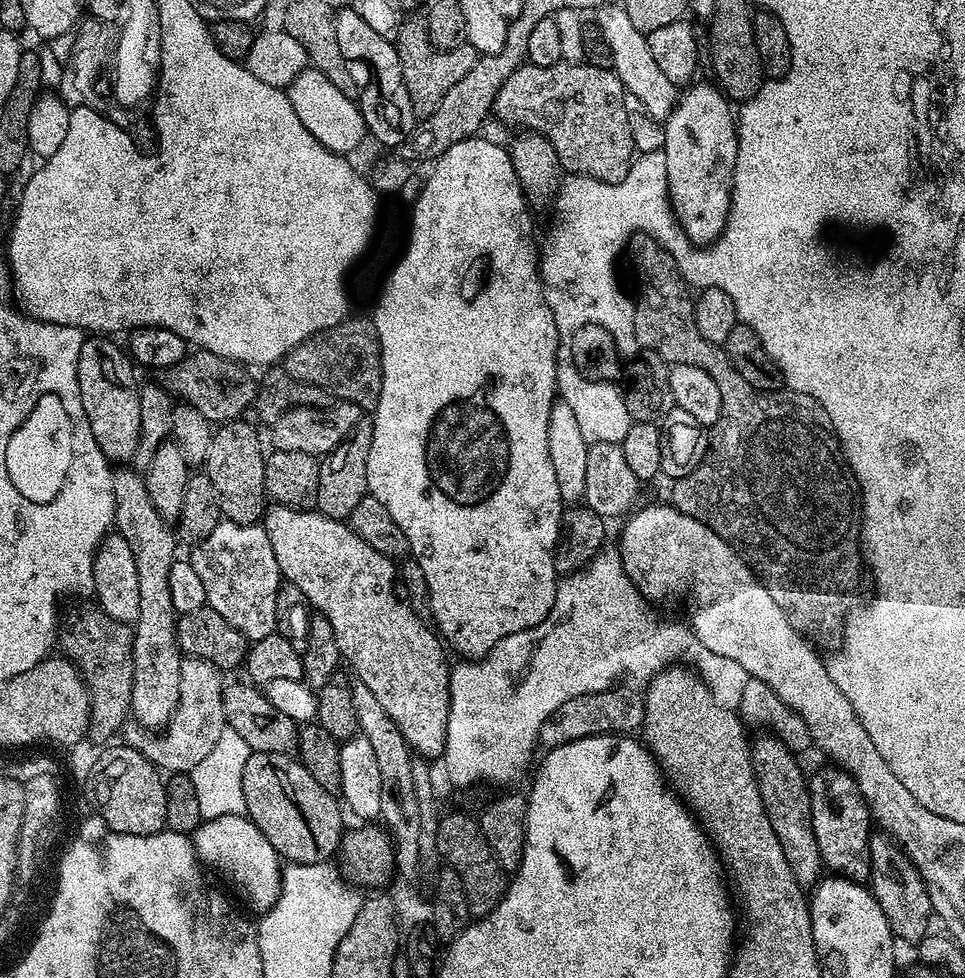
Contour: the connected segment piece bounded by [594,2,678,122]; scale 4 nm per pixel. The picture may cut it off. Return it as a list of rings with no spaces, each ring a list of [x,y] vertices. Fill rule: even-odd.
[[[605,2],[600,8],[595,9],[594,21],[602,38],[606,40],[606,45],[610,46],[613,52],[612,68],[616,77],[624,83],[625,93],[638,98],[638,102],[642,102],[642,106],[646,106],[648,113],[656,120],[667,120],[678,99],[678,86],[670,82],[670,78],[662,74],[658,62],[654,62],[647,35],[634,27],[634,22],[630,22],[630,14],[626,14],[623,3],[620,2]]]

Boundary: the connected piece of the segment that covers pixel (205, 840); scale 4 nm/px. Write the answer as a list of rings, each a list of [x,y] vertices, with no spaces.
[[[247,815],[215,817],[204,820],[191,833],[192,849],[205,869],[217,872],[256,914],[269,912],[280,893],[282,858],[266,842],[266,834]]]

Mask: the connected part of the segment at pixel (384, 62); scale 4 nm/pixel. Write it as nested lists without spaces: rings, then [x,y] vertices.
[[[344,6],[336,12],[334,31],[338,37],[338,46],[349,62],[361,60],[372,71],[368,85],[363,85],[358,101],[360,113],[364,119],[367,135],[392,150],[399,149],[411,137],[418,118],[414,106],[410,106],[410,94],[406,94],[406,82],[402,78],[402,62],[398,62],[398,50],[389,37],[377,34],[367,22],[350,6]]]

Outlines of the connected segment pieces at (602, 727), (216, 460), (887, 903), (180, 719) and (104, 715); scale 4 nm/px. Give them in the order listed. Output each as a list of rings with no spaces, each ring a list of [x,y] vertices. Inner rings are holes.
[[[613,686],[601,692],[591,692],[582,694],[578,698],[570,698],[570,702],[562,702],[562,706],[554,710],[554,714],[546,718],[546,722],[542,722],[539,743],[544,744],[545,749],[549,749],[578,742],[578,738],[639,733],[644,727],[646,706],[643,695],[632,688],[635,687]]]
[[[224,422],[212,433],[208,457],[203,471],[218,490],[220,515],[230,522],[260,524],[266,511],[264,491],[264,461],[266,452],[260,449],[260,436],[245,422]]]
[[[887,834],[869,835],[870,846],[870,891],[872,897],[882,906],[882,914],[886,914],[888,924],[892,927],[893,937],[897,941],[905,940],[912,946],[919,945],[929,935],[928,919],[933,919],[930,894],[926,890],[926,882],[922,882],[922,874],[914,866],[914,862],[905,854],[904,849]]]
[[[184,656],[181,659],[182,682],[178,706],[170,722],[159,734],[153,734],[139,726],[128,726],[123,729],[123,743],[136,748],[151,764],[168,774],[190,774],[210,749],[222,738],[225,728],[222,698],[224,697],[225,677],[221,669],[215,668],[208,660],[197,656]]]
[[[99,607],[80,612],[68,625],[63,625],[58,644],[63,655],[75,664],[84,685],[88,687],[88,735],[91,740],[111,741],[112,735],[125,727],[132,706],[132,633],[127,624],[110,618]]]

